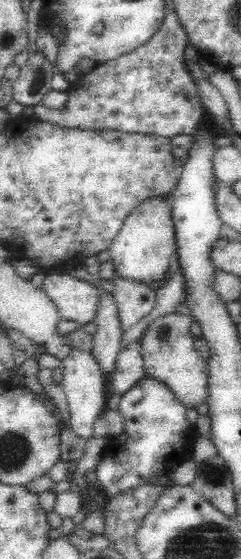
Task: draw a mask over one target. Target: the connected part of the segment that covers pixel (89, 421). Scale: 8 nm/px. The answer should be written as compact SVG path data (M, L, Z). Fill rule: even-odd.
M72 349L69 355L62 359L61 367L64 370L61 387L67 395L71 429L78 437L89 440L93 436L95 420L101 418L110 405L106 394L106 377L102 373L99 362L93 357L92 350Z

